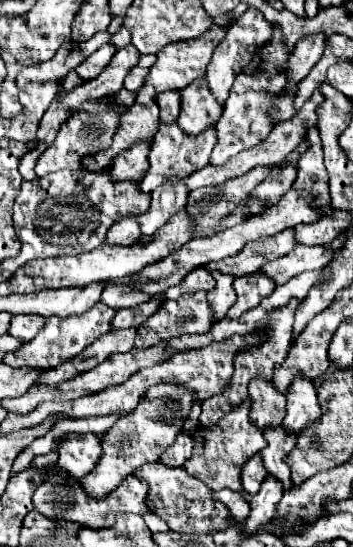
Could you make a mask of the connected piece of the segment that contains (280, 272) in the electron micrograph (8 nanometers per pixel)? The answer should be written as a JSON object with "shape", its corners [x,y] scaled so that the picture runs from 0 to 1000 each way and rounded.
{"shape":[[[839,448],[833,459],[822,459],[816,466],[748,481],[737,488],[731,499],[754,503],[759,510],[776,514],[782,525],[805,521],[822,506],[839,506],[861,495],[890,495],[901,488],[924,488],[935,481],[935,459],[924,459],[924,452],[856,452]]]}

